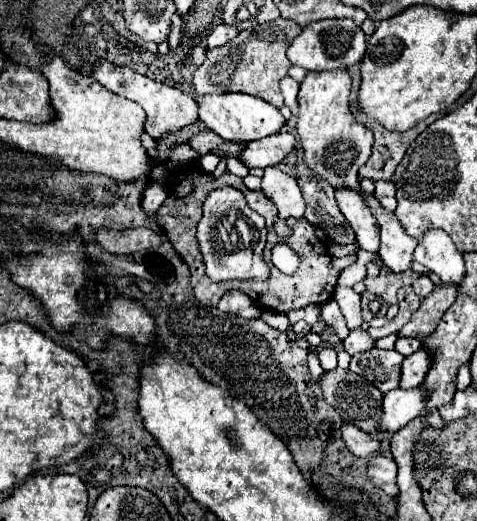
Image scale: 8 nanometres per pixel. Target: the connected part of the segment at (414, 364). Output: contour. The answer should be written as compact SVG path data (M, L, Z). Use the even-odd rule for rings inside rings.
M424 349L416 351L414 355L408 355L402 363L402 377L400 377L400 389L414 389L424 381L424 373L428 371L428 357L424 357Z

